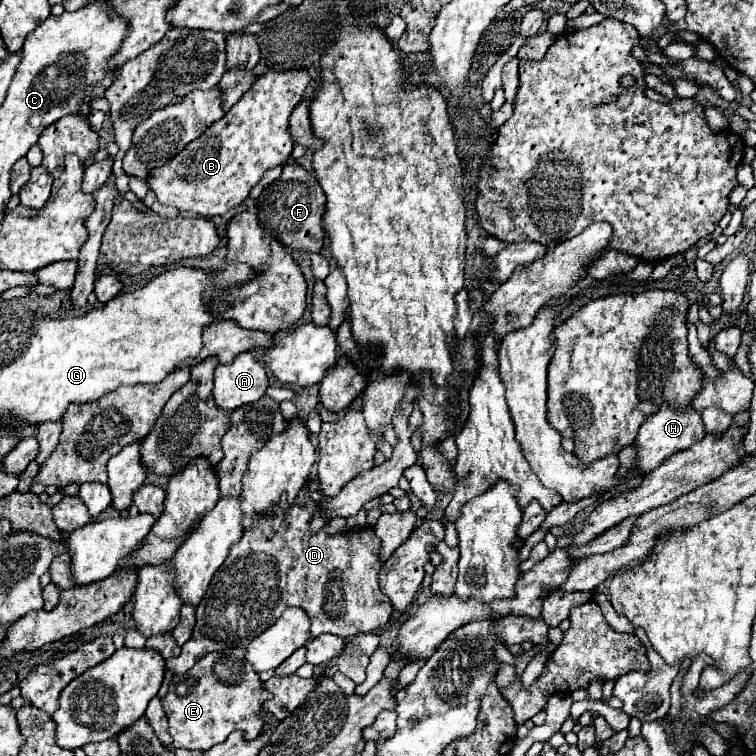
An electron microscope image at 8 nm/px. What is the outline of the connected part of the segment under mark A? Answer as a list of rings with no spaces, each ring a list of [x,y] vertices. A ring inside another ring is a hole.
[[[240,354],[230,366],[216,366],[214,404],[220,410],[236,410],[266,394],[268,376],[252,354]]]

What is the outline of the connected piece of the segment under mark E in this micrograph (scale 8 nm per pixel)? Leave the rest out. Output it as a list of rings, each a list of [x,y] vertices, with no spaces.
[[[230,648],[214,654],[206,654],[198,664],[194,664],[186,674],[176,674],[170,680],[168,694],[162,698],[162,708],[168,718],[168,734],[174,740],[174,748],[186,748],[186,750],[210,750],[214,744],[220,744],[232,734],[234,730],[240,730],[246,740],[254,740],[264,726],[264,720],[260,716],[262,704],[270,698],[270,692],[262,688],[258,674],[246,662],[242,648]]]

